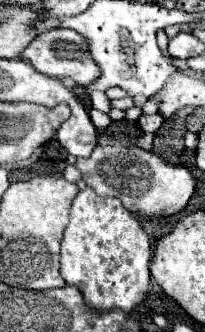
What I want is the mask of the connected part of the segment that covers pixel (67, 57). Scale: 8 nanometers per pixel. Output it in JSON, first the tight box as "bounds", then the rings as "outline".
{"bounds":[21,28,97,84],"outline":[[[63,28],[45,30],[21,52],[21,58],[45,76],[53,76],[53,78],[69,76],[77,84],[89,84],[97,78],[97,64],[93,64],[93,58],[85,48],[85,40],[81,40],[81,36],[77,36],[77,32],[73,30],[63,30]]]}

